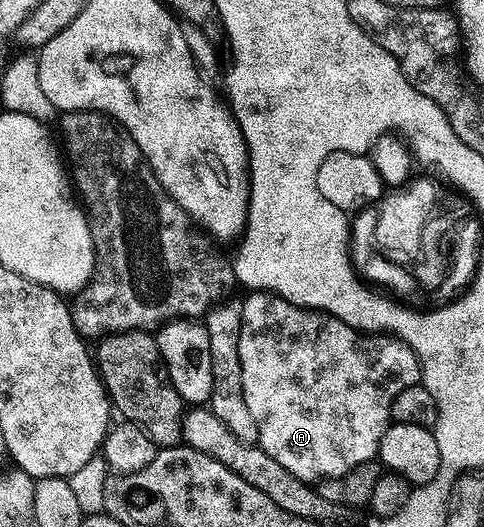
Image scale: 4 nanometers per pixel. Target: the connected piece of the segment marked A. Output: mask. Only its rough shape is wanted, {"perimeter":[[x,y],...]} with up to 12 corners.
{"perimeter":[[285,297],[240,328],[259,449],[309,483],[379,454],[419,359]]}

